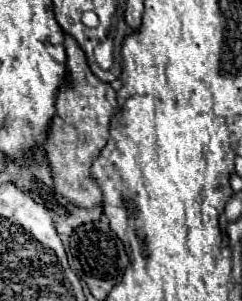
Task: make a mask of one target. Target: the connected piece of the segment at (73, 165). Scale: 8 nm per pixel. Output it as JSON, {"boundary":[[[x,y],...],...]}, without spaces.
{"boundary":[[[66,36],[66,54],[70,88],[62,88],[58,94],[56,116],[52,118],[52,128],[48,130],[46,138],[46,160],[52,166],[56,192],[76,206],[92,208],[102,202],[102,190],[92,178],[90,168],[108,142],[110,120],[118,110],[118,102],[112,86],[100,82],[90,72],[86,56],[72,36]]]}

